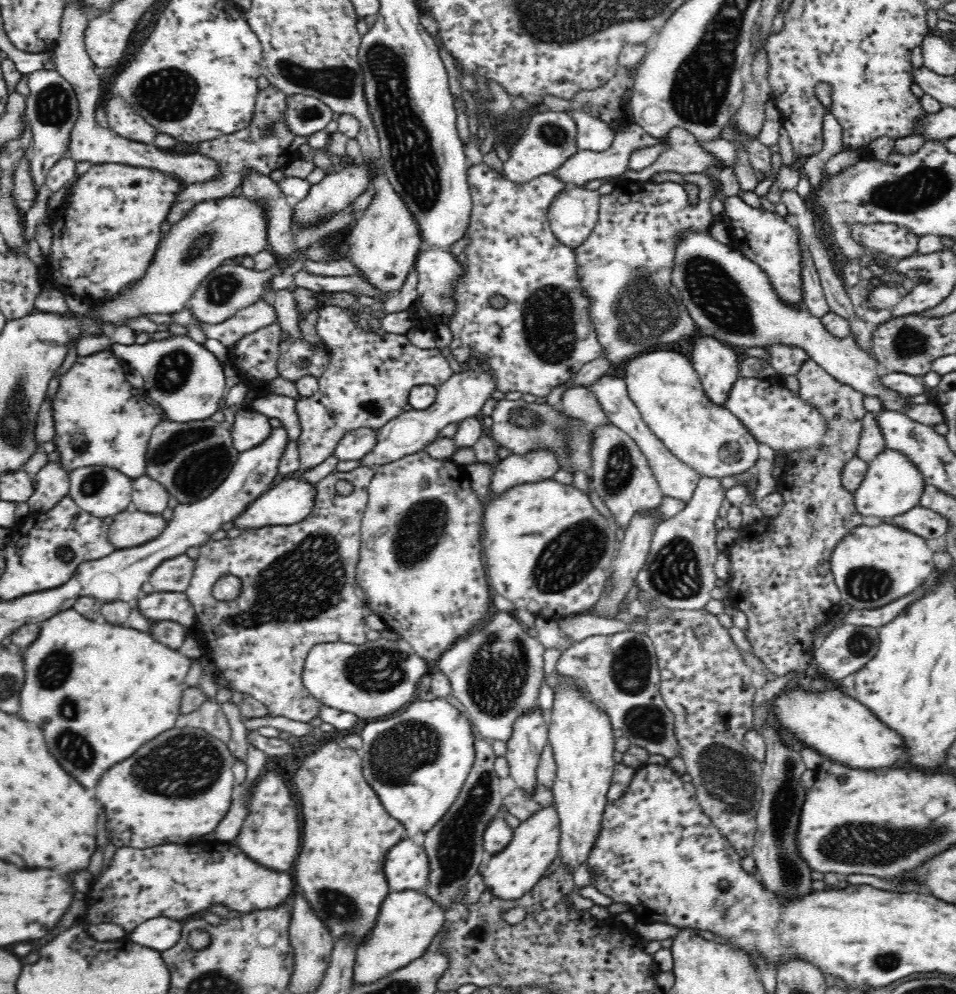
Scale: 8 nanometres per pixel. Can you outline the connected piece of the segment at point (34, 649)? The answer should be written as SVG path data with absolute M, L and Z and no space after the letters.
M66 609L60 611L56 616L51 616L40 624L41 631L38 638L32 643L28 649L24 649L24 664L26 664L26 682L24 688L20 692L20 714L24 720L34 722L42 728L48 748L52 752L52 756L62 764L62 768L66 768L66 772L70 772L70 776L74 776L74 780L78 780L88 792L94 794L98 780L102 778L102 774L112 768L114 764L121 763L126 758L130 758L142 744L150 742L152 738L156 738L160 732L174 728L174 722L180 714L181 698L183 695L184 680L190 667L193 665L192 658L188 658L179 654L176 650L167 648L156 638L152 637L149 632L139 631L135 628L124 627L122 625L113 625L104 620L104 622L88 620L78 611Z

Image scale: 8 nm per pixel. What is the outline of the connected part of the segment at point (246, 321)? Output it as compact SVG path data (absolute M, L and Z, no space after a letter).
M258 299L252 306L240 310L236 316L220 324L200 323L200 328L207 338L219 340L228 351L244 336L255 333L262 327L267 327L270 322L277 322L274 303L268 304Z

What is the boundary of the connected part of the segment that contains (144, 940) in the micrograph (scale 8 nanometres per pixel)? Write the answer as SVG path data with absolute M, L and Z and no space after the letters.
M168 917L153 918L138 925L126 939L162 952L180 940L182 925Z

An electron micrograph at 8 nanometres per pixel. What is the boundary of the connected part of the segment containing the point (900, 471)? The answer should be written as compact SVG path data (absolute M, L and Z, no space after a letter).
M886 448L868 463L864 480L853 494L855 507L862 516L875 516L883 519L899 516L920 505L926 485L919 468L906 454L893 448Z

